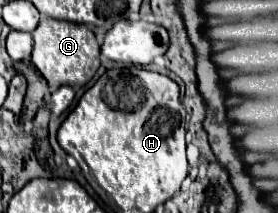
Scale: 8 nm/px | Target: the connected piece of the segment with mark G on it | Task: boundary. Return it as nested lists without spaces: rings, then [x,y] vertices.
[[[43,17],[33,31],[33,41],[33,65],[47,79],[51,91],[61,85],[85,85],[99,69],[99,43],[87,25]]]

